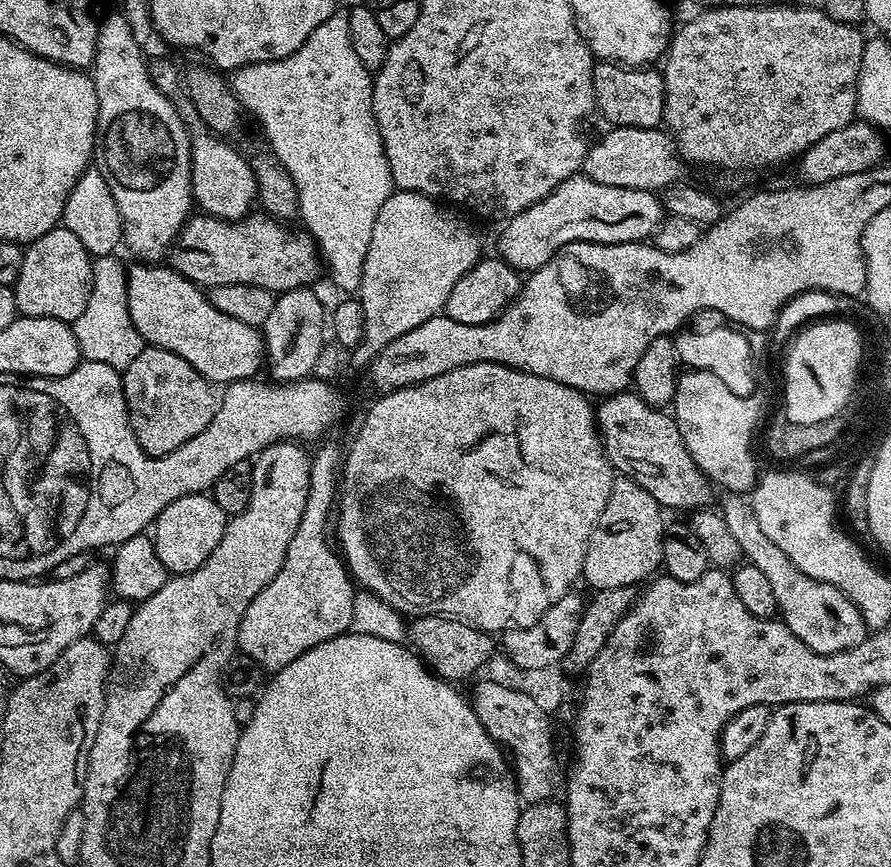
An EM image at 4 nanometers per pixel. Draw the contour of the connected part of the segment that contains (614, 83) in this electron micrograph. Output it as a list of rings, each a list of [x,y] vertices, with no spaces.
[[[610,60],[594,63],[595,111],[618,128],[660,128],[664,118],[664,74],[652,66],[625,66]]]

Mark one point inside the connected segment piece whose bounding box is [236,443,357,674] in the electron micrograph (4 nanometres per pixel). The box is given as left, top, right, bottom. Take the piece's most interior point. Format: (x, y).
(309, 601)

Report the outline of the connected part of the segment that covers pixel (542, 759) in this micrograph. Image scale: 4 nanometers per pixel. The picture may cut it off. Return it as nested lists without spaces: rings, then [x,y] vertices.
[[[487,678],[481,680],[470,695],[470,703],[486,734],[490,734],[490,738],[501,745],[510,757],[521,801],[530,805],[553,799],[557,795],[556,783],[562,780],[562,768],[560,772],[556,744],[552,741],[552,724],[548,721],[551,720],[549,713],[542,711],[533,699],[526,698],[521,691],[509,690]]]

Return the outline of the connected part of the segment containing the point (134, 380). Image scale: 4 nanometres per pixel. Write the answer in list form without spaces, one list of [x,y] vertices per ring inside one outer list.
[[[144,346],[122,375],[126,423],[134,430],[134,438],[138,438],[138,446],[142,446],[147,456],[170,454],[210,426],[216,413],[217,393],[212,393],[213,385],[186,358],[178,358],[170,350]]]

